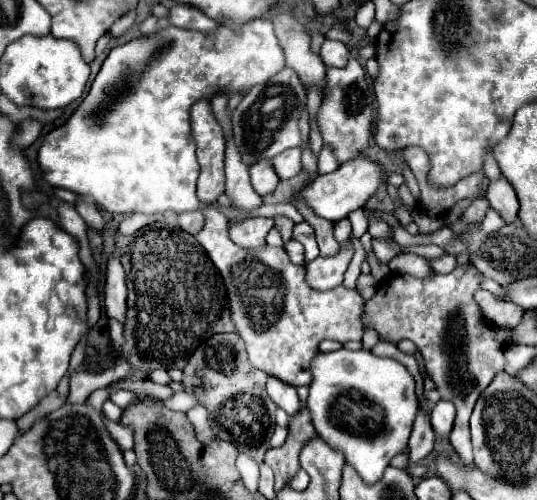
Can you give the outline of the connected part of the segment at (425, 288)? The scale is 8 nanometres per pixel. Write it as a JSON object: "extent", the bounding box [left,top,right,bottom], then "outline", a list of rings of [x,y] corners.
{"extent":[364,264,506,466],"outline":[[[472,264],[456,266],[448,274],[432,272],[428,278],[416,278],[412,274],[398,274],[384,280],[378,292],[366,302],[366,308],[364,308],[364,324],[372,324],[378,330],[380,338],[386,338],[390,342],[408,338],[422,352],[424,362],[426,362],[426,372],[434,380],[436,390],[440,392],[440,398],[456,406],[456,420],[450,432],[450,442],[454,450],[458,452],[458,456],[462,458],[462,464],[468,464],[468,466],[472,464],[472,444],[470,444],[470,426],[468,426],[472,408],[478,396],[482,394],[482,390],[492,382],[492,378],[498,372],[504,370],[504,364],[506,364],[504,344],[494,342],[496,326],[484,318],[484,312],[474,300],[476,290],[480,290],[480,272]]]}

